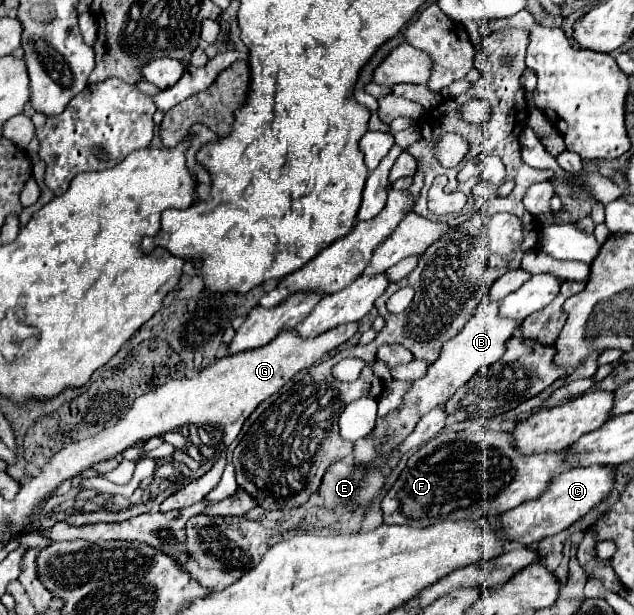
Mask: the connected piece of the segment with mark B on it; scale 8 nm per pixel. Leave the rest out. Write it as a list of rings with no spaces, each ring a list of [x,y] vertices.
[[[500,301],[480,305],[476,313],[470,317],[470,321],[464,325],[464,329],[442,347],[442,355],[438,357],[436,363],[428,367],[428,373],[422,379],[416,379],[412,383],[412,389],[404,395],[402,405],[394,413],[386,415],[384,419],[378,419],[374,431],[368,437],[354,443],[352,459],[356,465],[368,465],[378,455],[390,453],[398,443],[406,439],[406,435],[416,427],[422,415],[426,415],[430,409],[438,405],[444,405],[458,391],[458,387],[470,381],[482,367],[492,365],[504,355],[506,341],[514,335],[520,323],[516,319],[502,319],[502,315],[498,315],[498,303]]]

